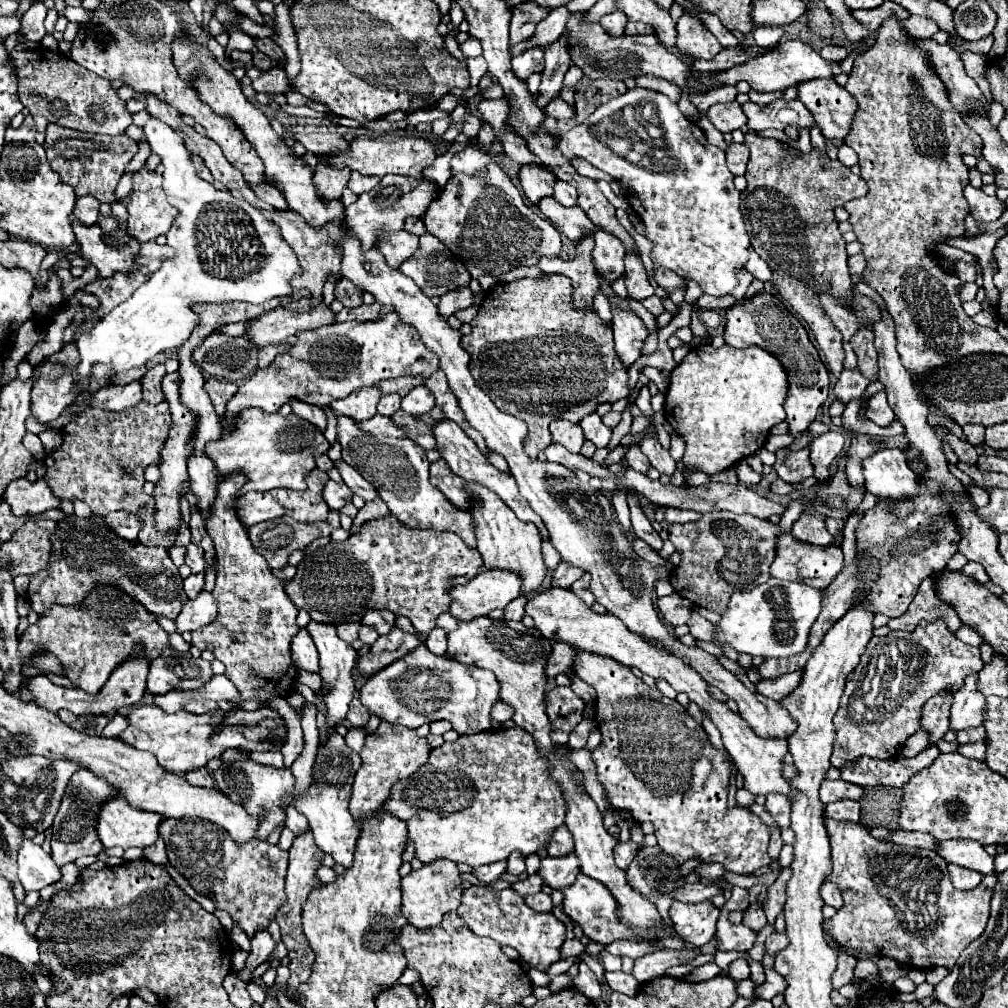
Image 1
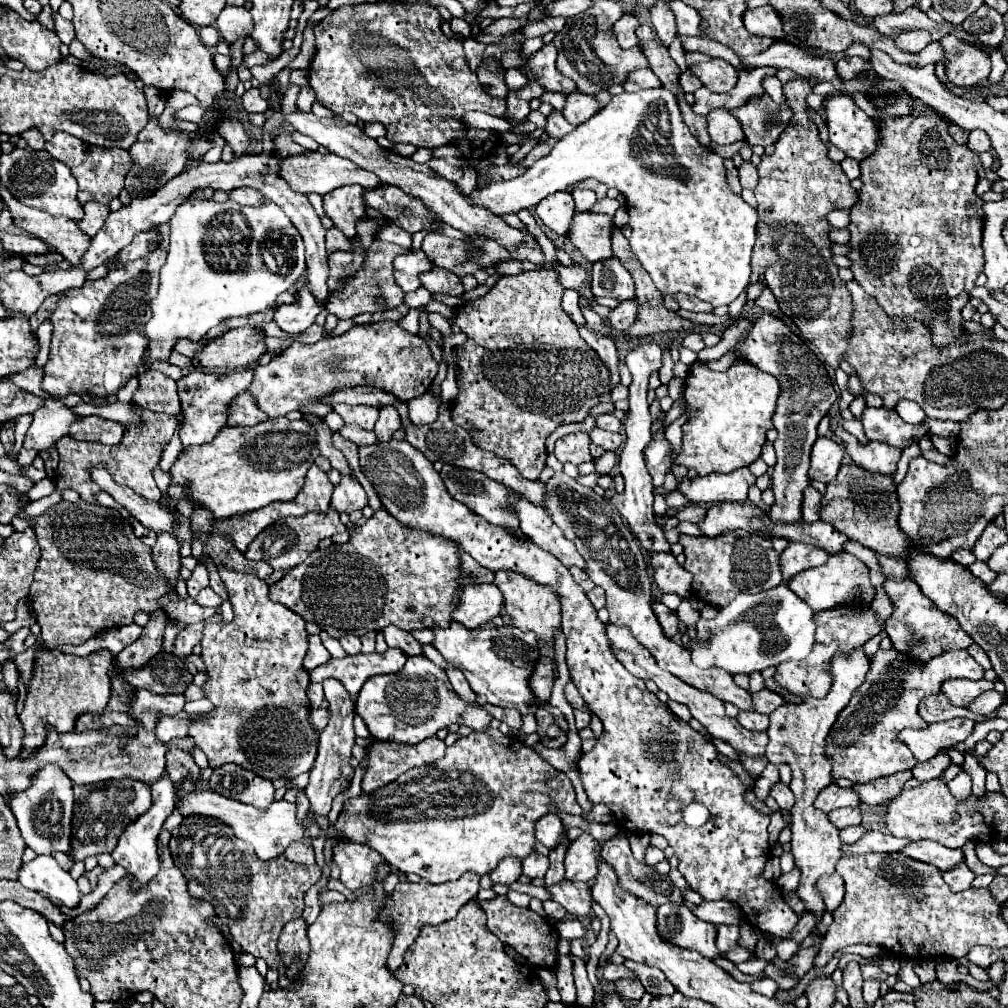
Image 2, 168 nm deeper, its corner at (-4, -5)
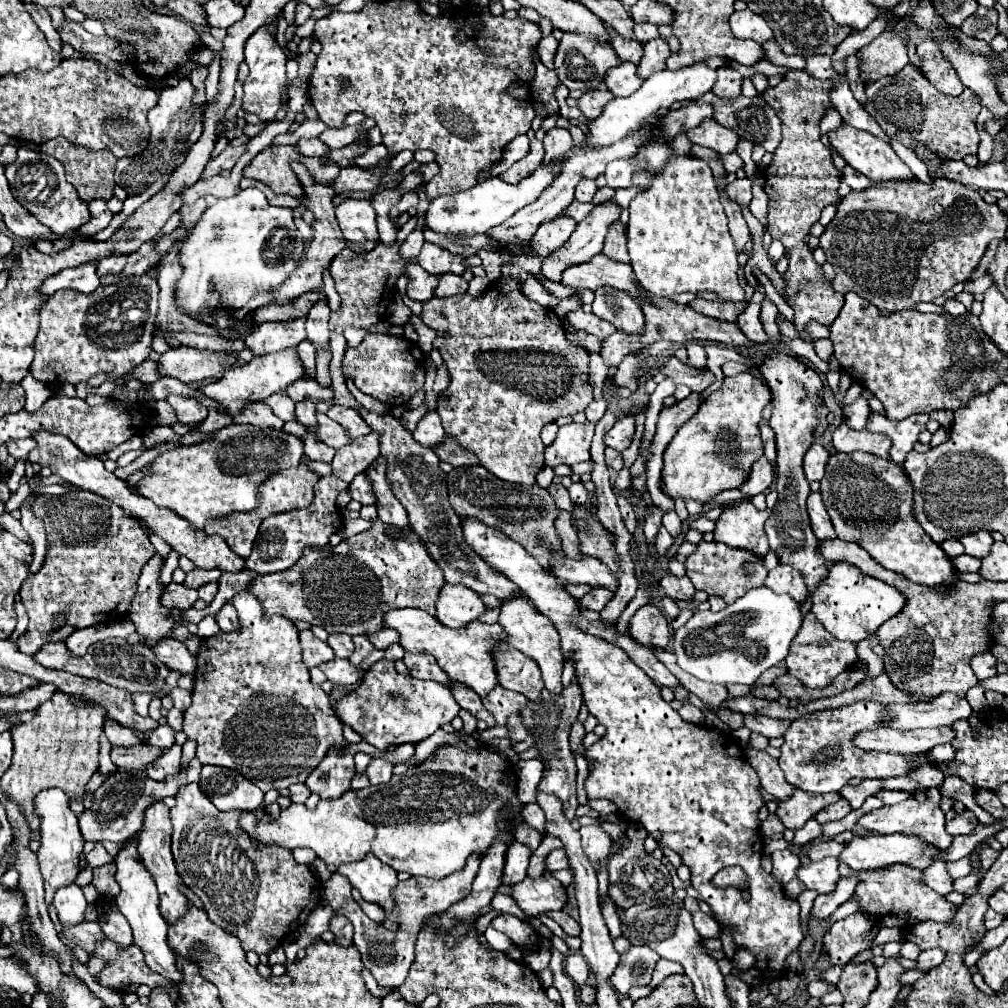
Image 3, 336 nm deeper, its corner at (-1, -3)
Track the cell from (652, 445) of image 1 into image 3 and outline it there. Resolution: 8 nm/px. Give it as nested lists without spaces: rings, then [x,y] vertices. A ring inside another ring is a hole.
[[[760,457],[754,467],[752,467],[752,473],[750,473],[750,479],[748,483],[744,483],[740,487],[740,491],[748,493],[748,495],[758,495],[758,493],[764,493],[772,481],[776,477],[776,471],[774,471],[774,463],[768,461],[766,457]]]

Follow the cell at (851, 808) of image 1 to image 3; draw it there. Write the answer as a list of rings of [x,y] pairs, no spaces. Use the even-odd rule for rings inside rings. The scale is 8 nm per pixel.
[[[840,799],[840,801],[832,803],[832,805],[826,805],[820,813],[816,813],[814,819],[816,819],[820,825],[824,825],[824,823],[830,823],[830,821],[844,819],[850,811],[852,811],[852,807],[848,805],[848,801],[846,801],[846,799]]]

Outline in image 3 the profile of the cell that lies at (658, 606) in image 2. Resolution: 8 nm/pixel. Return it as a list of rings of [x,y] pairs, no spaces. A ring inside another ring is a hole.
[[[644,605],[628,621],[628,635],[650,649],[664,649],[668,645],[670,629],[658,607]]]

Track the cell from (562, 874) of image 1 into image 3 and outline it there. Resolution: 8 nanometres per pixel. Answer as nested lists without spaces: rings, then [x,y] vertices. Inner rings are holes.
[[[600,825],[580,827],[580,835],[582,835],[582,849],[590,861],[602,861],[604,857],[608,857],[612,839]]]

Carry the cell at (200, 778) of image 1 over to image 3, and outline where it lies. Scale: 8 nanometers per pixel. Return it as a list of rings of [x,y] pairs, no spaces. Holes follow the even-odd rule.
[[[134,745],[134,747],[112,747],[110,757],[112,763],[118,769],[144,769],[148,763],[152,763],[154,759],[158,759],[162,755],[162,749],[152,747],[152,745]]]

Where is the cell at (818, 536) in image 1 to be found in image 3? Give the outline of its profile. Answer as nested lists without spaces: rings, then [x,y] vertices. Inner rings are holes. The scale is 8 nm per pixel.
[[[778,563],[778,567],[768,573],[768,577],[764,579],[764,587],[772,589],[776,593],[786,593],[792,599],[796,599],[798,603],[804,603],[808,597],[802,575],[794,567],[782,565],[782,563]]]

